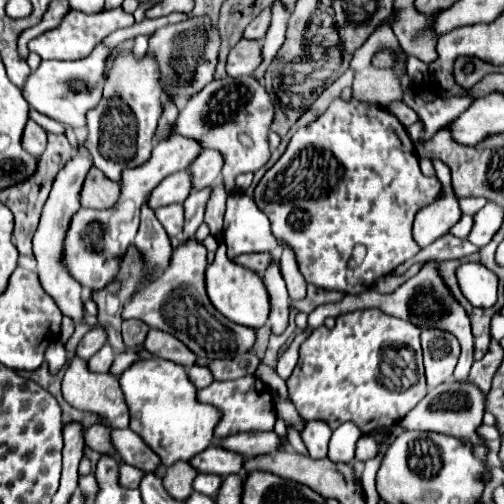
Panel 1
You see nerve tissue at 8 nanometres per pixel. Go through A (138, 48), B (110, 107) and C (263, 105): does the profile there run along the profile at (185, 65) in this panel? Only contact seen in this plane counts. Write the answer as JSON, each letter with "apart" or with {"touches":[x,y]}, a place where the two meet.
{"A":{"touches":[149,43]},"B":{"touches":[159,69]},"C":{"touches":[197,91]}}

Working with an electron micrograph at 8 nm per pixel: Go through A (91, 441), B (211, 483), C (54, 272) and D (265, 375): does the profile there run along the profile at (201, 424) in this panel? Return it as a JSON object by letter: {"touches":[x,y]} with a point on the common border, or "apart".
{"A":"apart","B":"apart","C":"apart","D":"apart"}

